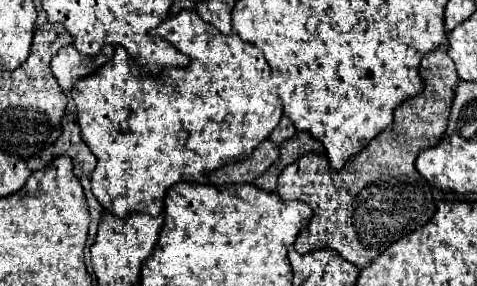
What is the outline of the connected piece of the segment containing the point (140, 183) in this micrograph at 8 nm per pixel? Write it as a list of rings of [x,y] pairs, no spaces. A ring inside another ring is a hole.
[[[182,10],[174,18],[164,20],[152,34],[172,42],[174,48],[190,56],[192,62],[184,68],[164,68],[160,74],[148,76],[148,70],[140,66],[124,46],[116,46],[110,62],[72,86],[82,140],[98,158],[90,174],[92,194],[108,212],[120,218],[130,212],[146,212],[150,216],[162,214],[164,196],[172,184],[206,184],[212,170],[232,160],[244,160],[260,140],[270,136],[282,118],[278,88],[258,46],[244,42],[238,34],[222,34],[212,28],[212,24],[206,24],[196,10]]]

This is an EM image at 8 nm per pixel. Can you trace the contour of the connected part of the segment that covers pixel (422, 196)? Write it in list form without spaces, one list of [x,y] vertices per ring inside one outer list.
[[[438,46],[422,58],[420,78],[424,80],[424,92],[404,100],[394,110],[392,124],[384,132],[380,132],[360,154],[352,156],[352,160],[348,160],[344,168],[334,170],[324,154],[308,152],[300,156],[296,162],[292,162],[288,168],[284,168],[284,172],[278,176],[276,192],[284,200],[302,200],[314,210],[314,220],[298,234],[294,242],[296,252],[308,254],[314,250],[330,248],[330,250],[336,250],[340,256],[344,256],[354,266],[364,268],[364,266],[370,266],[372,260],[378,254],[382,254],[392,242],[424,226],[432,218],[432,214],[436,212],[432,188],[414,168],[414,160],[422,148],[430,148],[436,142],[440,142],[446,130],[450,102],[452,102],[452,88],[456,86],[456,80],[458,80],[452,58],[446,54],[446,46]]]

